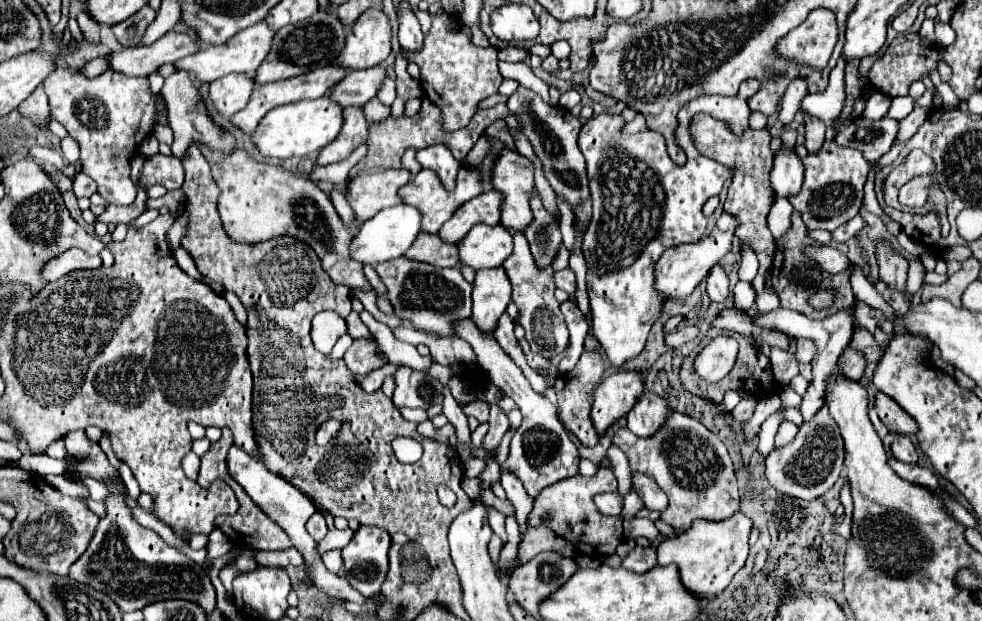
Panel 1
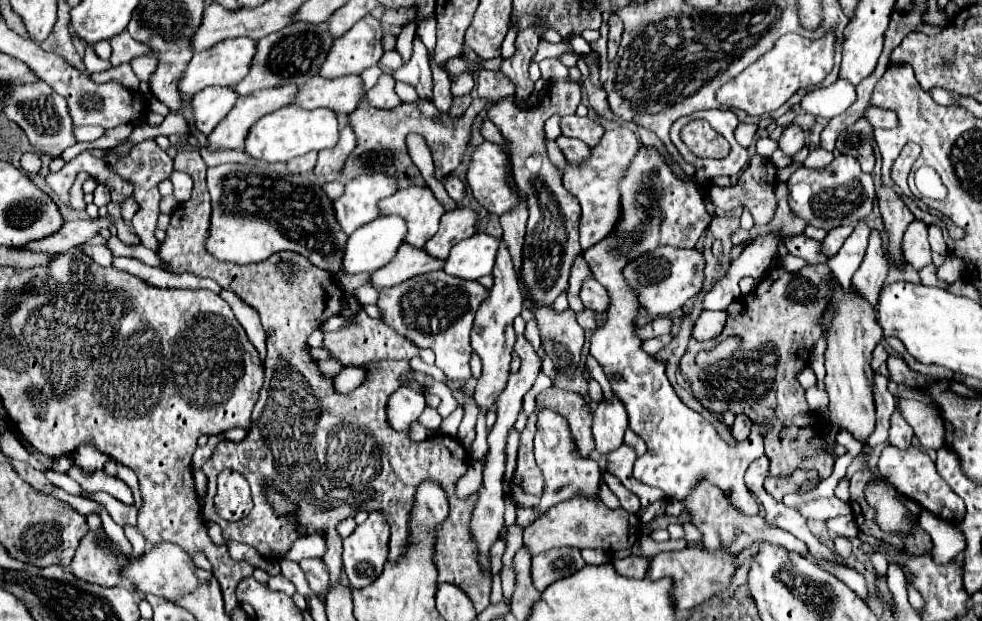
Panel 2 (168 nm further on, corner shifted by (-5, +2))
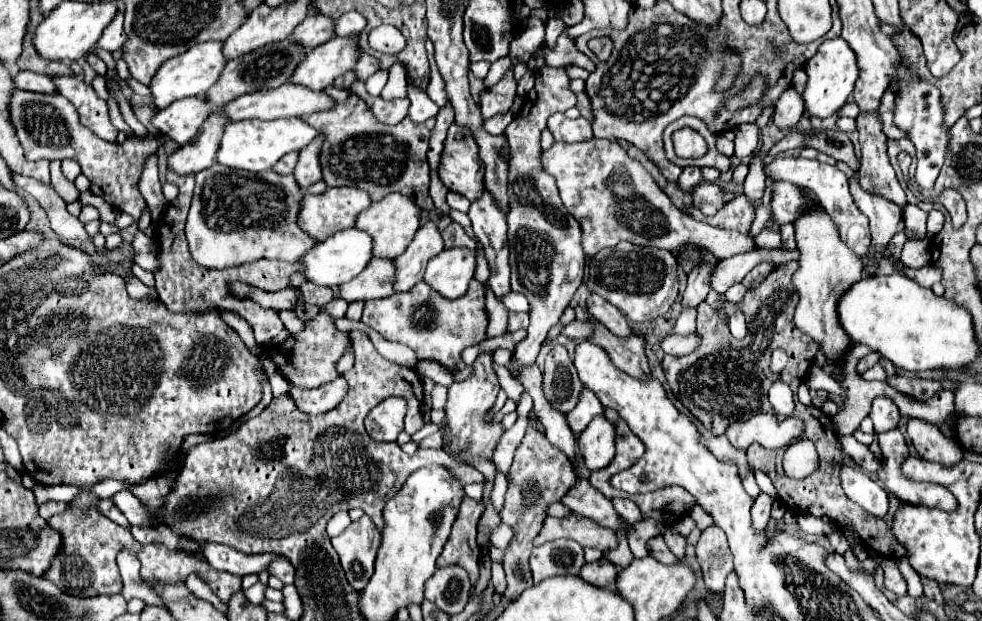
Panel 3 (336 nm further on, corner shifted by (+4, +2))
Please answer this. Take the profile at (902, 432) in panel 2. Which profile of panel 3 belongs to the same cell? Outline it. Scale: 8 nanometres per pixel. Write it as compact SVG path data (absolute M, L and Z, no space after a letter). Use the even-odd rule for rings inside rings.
M879 395L873 399L873 407L871 407L869 417L875 425L875 433L883 433L883 431L899 425L901 413L899 413L897 405L887 395Z

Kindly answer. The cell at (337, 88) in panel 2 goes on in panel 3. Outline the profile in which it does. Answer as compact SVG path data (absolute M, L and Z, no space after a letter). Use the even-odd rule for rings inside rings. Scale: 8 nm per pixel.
M285 83L281 87L275 89L259 89L255 93L247 93L241 95L229 103L223 105L225 117L229 121L245 121L245 119L281 119L281 117L303 117L303 115L311 115L313 111L323 111L329 109L333 105L331 97L327 97L327 93L323 91L311 91L311 89L303 89L299 85L291 85Z

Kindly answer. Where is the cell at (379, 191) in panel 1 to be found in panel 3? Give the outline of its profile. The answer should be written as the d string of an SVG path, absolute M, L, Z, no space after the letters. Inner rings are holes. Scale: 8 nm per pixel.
M333 187L333 189L325 189L319 195L303 193L301 209L299 209L299 215L297 215L297 225L311 239L325 241L327 237L331 237L331 233L337 233L337 231L343 231L343 229L353 227L357 215L363 209L367 209L369 205L371 205L371 199L367 197L367 193L363 193L357 187Z

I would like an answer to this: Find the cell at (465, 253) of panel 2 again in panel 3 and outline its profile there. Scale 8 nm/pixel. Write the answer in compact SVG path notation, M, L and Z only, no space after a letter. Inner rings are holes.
M449 249L427 263L423 281L445 299L459 299L467 293L467 285L475 273L477 251Z

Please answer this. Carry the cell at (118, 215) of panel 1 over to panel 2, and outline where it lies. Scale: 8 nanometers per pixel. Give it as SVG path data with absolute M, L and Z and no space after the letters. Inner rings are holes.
M110 215L96 217L96 219L82 219L82 221L70 221L60 229L60 233L54 233L52 237L46 237L44 241L30 241L26 247L40 249L40 251L54 251L60 253L64 249L70 249L74 245L82 245L88 239L92 239L100 229L108 229L114 223Z

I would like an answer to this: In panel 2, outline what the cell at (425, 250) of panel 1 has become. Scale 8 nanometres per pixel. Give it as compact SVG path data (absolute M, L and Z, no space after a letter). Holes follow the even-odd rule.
M404 243L400 245L396 257L388 265L372 273L370 279L376 289L386 289L386 287L394 287L406 281L408 277L416 277L420 273L442 269L444 263L446 263L444 259L438 259L426 253L424 247L414 247L410 243Z

